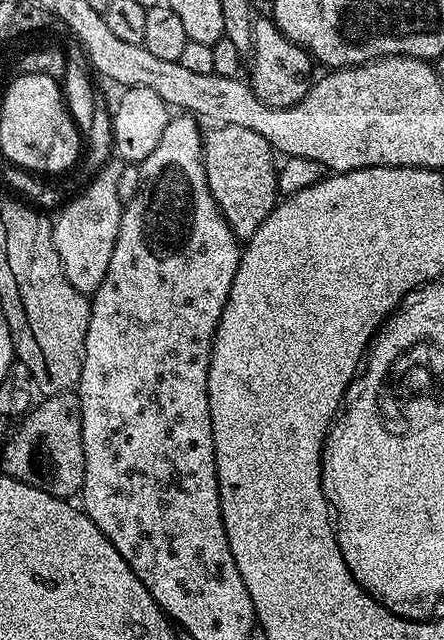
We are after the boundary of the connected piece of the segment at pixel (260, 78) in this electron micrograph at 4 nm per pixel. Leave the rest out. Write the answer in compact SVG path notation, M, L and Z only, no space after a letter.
M270 17L255 18L252 29L252 45L254 50L249 56L251 59L248 82L250 88L256 93L256 97L260 101L264 101L266 107L295 107L310 91L312 82L310 52L299 43L288 39Z

